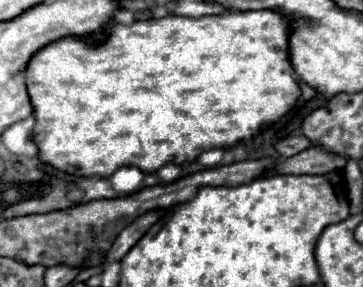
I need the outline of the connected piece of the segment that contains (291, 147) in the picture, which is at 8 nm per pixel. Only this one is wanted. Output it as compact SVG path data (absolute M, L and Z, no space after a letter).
M286 136L286 138L282 138L282 140L278 140L278 142L274 144L276 152L278 152L280 156L284 156L284 158L294 156L294 154L306 150L308 146L312 146L312 144L310 144L310 140L304 138L304 136Z

